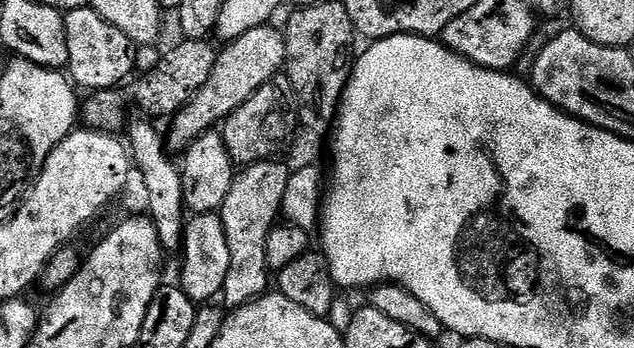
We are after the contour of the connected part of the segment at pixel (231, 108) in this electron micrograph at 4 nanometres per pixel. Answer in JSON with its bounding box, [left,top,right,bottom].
[169,24,287,151]

